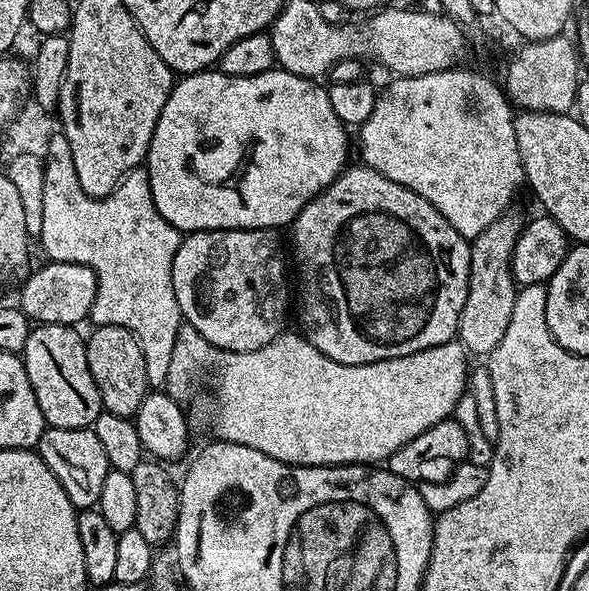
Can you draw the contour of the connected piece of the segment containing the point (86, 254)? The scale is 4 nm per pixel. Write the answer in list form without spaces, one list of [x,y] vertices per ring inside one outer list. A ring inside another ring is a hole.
[[[54,133],[43,161],[42,250],[51,262],[75,262],[92,268],[98,287],[89,321],[95,327],[120,325],[134,334],[144,354],[147,380],[154,388],[166,385],[172,347],[176,344],[178,329],[184,325],[180,304],[176,304],[176,292],[172,288],[172,264],[183,237],[183,231],[168,224],[168,220],[156,212],[148,172],[144,168],[130,171],[106,198],[93,198],[80,188],[76,164],[72,164],[72,152],[66,148],[65,134]]]

